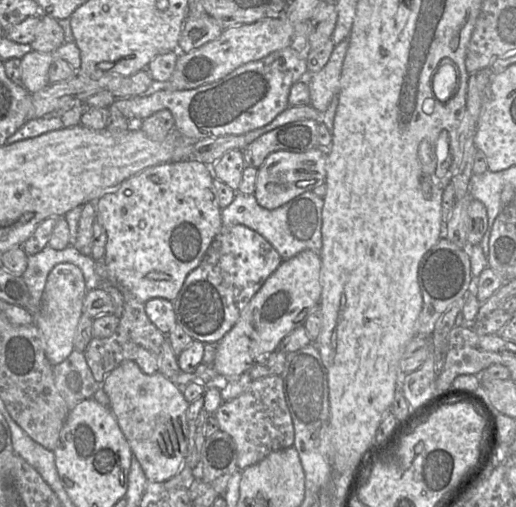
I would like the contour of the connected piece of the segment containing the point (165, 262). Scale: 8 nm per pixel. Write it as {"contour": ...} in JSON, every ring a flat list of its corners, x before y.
{"contour":[[196,160,163,163,163,164,148,167,148,168,138,172,137,174,124,180,117,188,105,193,104,195,102,195,101,197,99,197,97,199,97,201,95,203,96,220,104,227,106,234,107,234,105,253,103,256,103,260,104,260,105,266,107,268,107,271,110,273,110,275,113,275,115,277,116,282,119,285,121,285,121,286,125,287,127,290,129,290,140,302,145,303,148,300,153,299,153,298,163,298,163,299,167,299,169,301,173,301,177,297,178,293,180,292,187,275,200,264,200,262,201,262,203,256,205,255,207,249,209,248,210,244,214,240,215,236,221,230,221,228,223,226,222,219,221,219,221,208,219,207,219,204,218,204,217,192,213,186,213,179,214,179,214,175,212,173,211,167,207,164,198,162]]}

